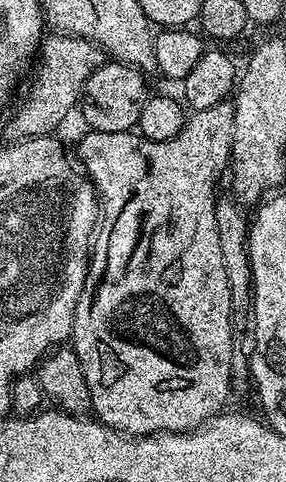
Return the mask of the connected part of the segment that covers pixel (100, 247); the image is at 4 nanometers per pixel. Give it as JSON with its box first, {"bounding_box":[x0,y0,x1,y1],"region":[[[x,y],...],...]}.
{"bounding_box":[72,99,236,437],"region":[[[227,99],[207,109],[193,110],[193,112],[187,116],[186,123],[182,126],[182,130],[167,141],[153,141],[152,139],[143,137],[142,134],[137,131],[128,133],[95,133],[93,131],[86,131],[86,134],[82,137],[82,142],[78,145],[78,153],[76,152],[77,160],[79,162],[86,161],[86,165],[84,164],[84,172],[86,176],[94,182],[94,188],[98,190],[98,196],[101,198],[102,202],[100,205],[100,228],[97,230],[96,240],[92,245],[90,266],[86,268],[86,282],[80,291],[80,299],[76,303],[72,348],[76,351],[76,355],[80,359],[80,367],[84,371],[84,379],[88,383],[90,409],[92,410],[93,416],[101,421],[103,425],[107,425],[109,429],[117,429],[119,433],[125,433],[136,437],[144,437],[156,433],[189,433],[190,430],[198,428],[199,425],[205,425],[207,421],[210,421],[213,417],[217,417],[219,413],[227,408],[226,400],[230,397],[230,381],[232,382],[230,364],[236,352],[236,346],[234,346],[234,320],[236,320],[236,314],[234,310],[230,308],[232,295],[228,291],[228,275],[224,271],[224,251],[220,251],[220,231],[216,231],[216,194],[219,192],[219,190],[217,191],[218,176],[221,175],[222,168],[224,168],[225,165],[227,168],[228,162],[232,157],[232,143],[234,142],[235,131],[236,111],[234,110],[233,100]]]}

